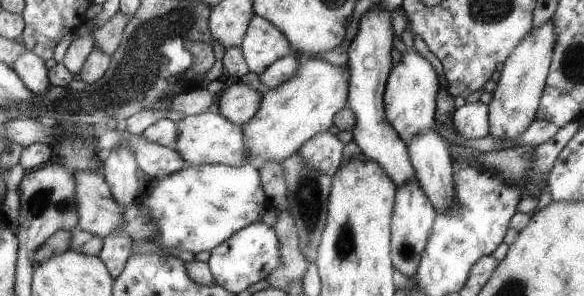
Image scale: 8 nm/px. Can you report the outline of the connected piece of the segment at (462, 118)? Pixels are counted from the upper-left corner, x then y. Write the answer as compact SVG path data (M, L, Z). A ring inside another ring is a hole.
M466 102L453 111L453 127L464 140L486 137L490 133L490 113L488 104Z

